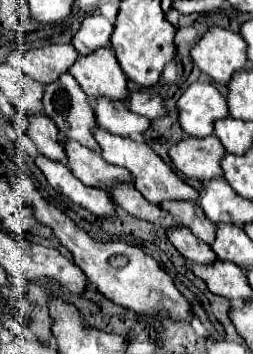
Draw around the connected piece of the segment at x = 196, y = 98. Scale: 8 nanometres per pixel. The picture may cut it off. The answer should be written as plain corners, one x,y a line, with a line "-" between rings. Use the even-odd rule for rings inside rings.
192,83
176,101
178,119
184,133
208,137
214,133
214,121
228,117
226,97
210,83

